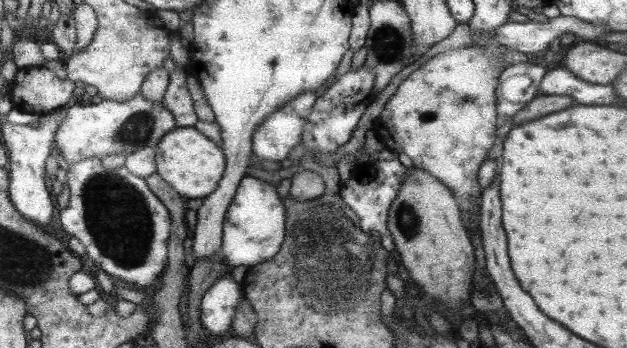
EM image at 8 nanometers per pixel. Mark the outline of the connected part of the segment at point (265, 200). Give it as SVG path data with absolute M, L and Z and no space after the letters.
M245 177L229 206L224 223L223 258L235 268L239 265L254 266L272 259L280 252L288 233L284 200L279 197L276 185L259 178Z

